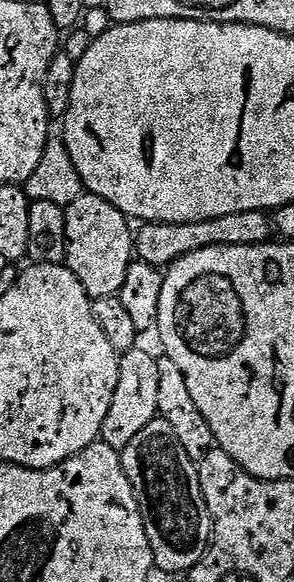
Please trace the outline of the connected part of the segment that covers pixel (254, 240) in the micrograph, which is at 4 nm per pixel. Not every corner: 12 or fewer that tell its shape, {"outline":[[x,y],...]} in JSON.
{"outline":[[268,212],[150,224],[134,252],[155,268],[210,246],[269,243]]}

